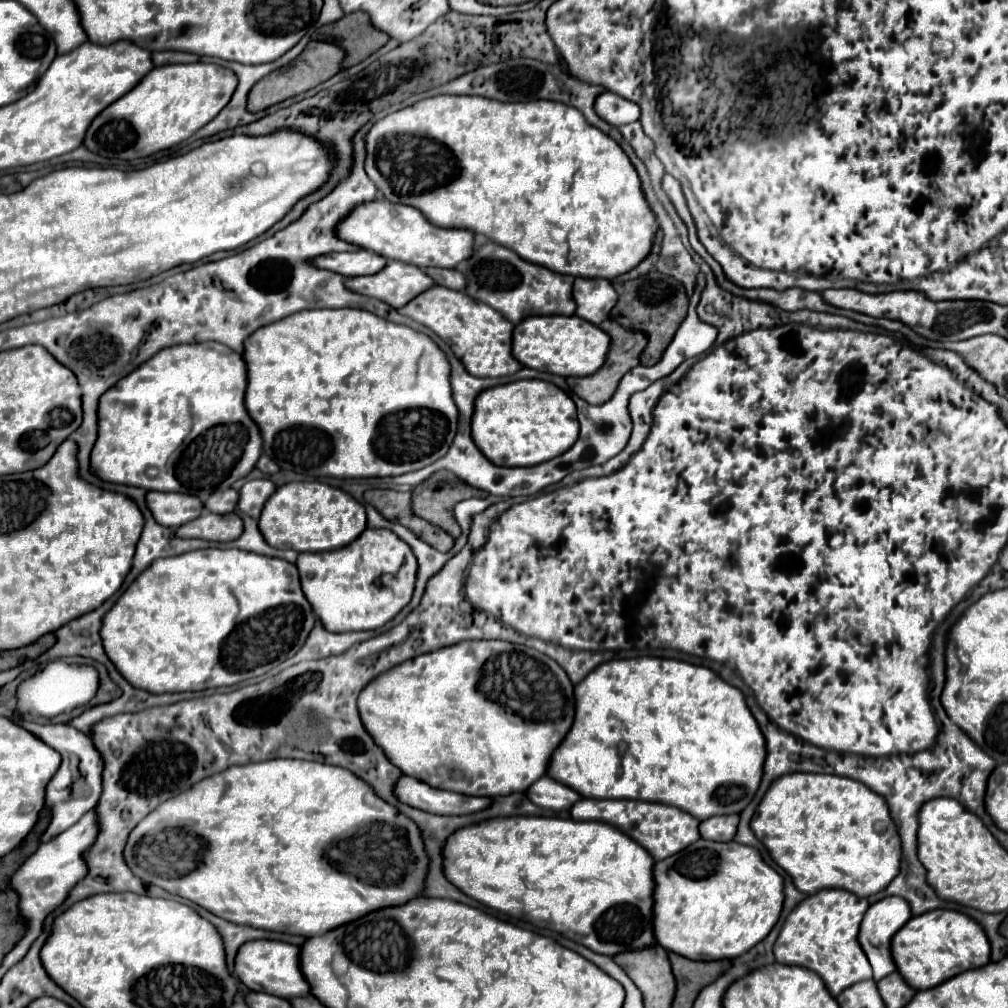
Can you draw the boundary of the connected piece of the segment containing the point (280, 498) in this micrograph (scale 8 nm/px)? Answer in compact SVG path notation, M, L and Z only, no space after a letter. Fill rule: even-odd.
M318 480L288 482L278 486L272 498L264 504L260 516L260 532L274 548L290 548L296 552L324 552L338 550L356 540L366 528L366 512L348 492L332 488ZM328 546L328 548L324 548Z

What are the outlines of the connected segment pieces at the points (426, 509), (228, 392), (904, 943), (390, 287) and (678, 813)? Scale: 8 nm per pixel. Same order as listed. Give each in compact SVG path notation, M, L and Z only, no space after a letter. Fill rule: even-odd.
M438 470L412 490L412 512L458 538L460 528L452 516L454 506L464 498L484 496L488 496L484 490L464 484L448 470Z
M196 342L160 350L100 396L98 438L90 454L90 472L102 482L138 486L144 490L196 494L204 502L216 488L230 488L236 480L244 478L260 458L262 438L244 408L244 392L246 362L228 346L218 342ZM178 448L182 448L182 454L170 474L166 472L166 464L170 454ZM148 466L160 470L158 478L146 476Z
M930 910L912 916L892 938L896 970L914 990L928 990L948 978L990 962L990 946L982 926L956 910Z
M386 262L384 270L372 274L372 276L354 276L346 278L348 290L378 298L392 308L402 308L412 298L416 298L420 292L434 286L432 278L424 274L424 270L404 264L404 262Z
M584 798L584 802L576 802L572 806L570 816L574 820L600 820L606 822L626 836L630 836L634 842L638 842L654 860L668 858L692 842L700 838L698 832L698 820L690 814L686 814L680 808L672 808L666 804L656 804L656 802L644 802L644 800L590 800Z

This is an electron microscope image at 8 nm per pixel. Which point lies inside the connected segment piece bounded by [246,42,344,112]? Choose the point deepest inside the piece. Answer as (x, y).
(319, 61)

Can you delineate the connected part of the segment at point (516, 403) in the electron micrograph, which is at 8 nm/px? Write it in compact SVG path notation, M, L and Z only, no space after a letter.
M516 380L482 390L474 402L472 440L498 466L536 466L566 452L578 438L574 402L552 382Z

